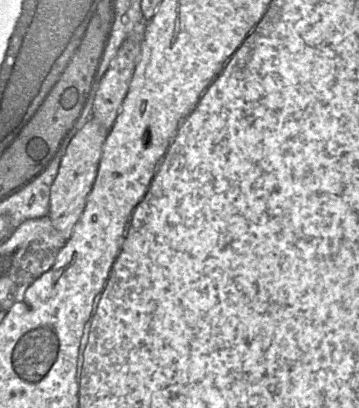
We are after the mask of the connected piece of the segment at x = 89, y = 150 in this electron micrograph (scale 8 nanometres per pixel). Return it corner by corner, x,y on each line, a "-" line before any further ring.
93,116
71,140
61,159
58,174
51,186
48,217
65,240
71,237
74,227
85,209
88,196
96,180
109,131

